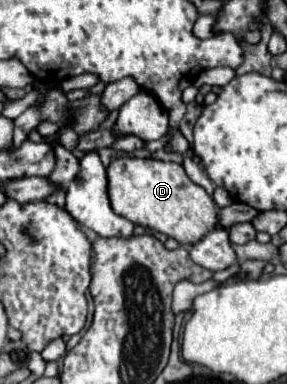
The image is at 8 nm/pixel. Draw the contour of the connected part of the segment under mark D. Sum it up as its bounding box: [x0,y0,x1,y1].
[107,157,219,245]

